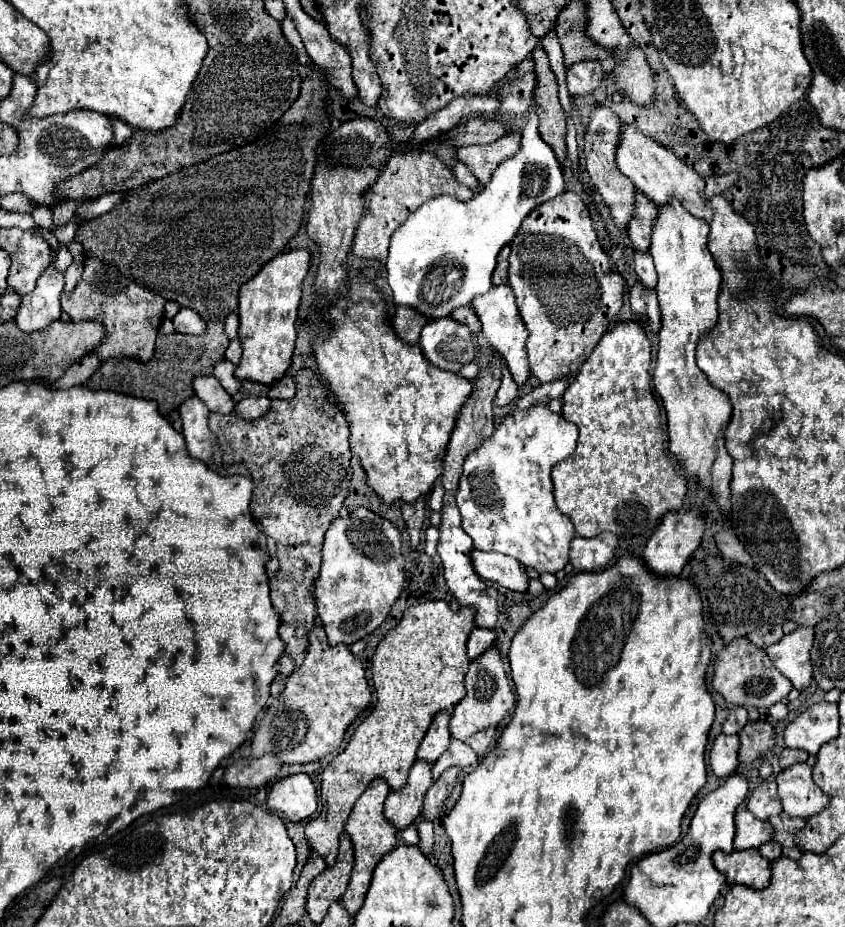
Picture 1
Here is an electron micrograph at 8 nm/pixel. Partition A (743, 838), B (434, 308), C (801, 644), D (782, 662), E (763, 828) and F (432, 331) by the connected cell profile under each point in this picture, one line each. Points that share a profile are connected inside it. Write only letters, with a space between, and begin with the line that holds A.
A E
B
C D
F

